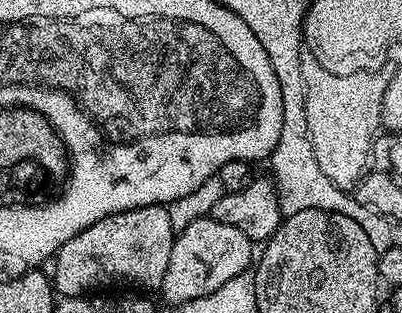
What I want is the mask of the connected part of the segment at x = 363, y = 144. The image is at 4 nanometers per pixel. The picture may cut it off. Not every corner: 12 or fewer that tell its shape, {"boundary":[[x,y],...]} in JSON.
{"boundary":[[301,54],[317,166],[354,193],[373,160],[386,71]]}

